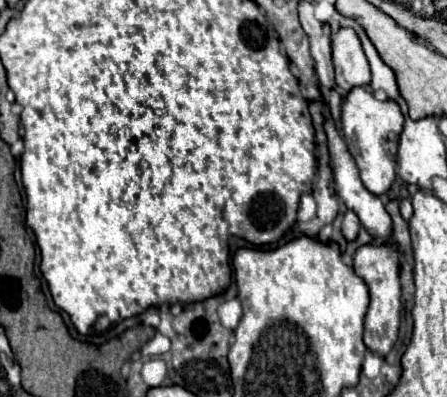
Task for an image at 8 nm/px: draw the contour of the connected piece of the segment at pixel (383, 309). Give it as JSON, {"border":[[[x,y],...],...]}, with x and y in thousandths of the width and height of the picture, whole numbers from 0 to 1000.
{"border":[[[814,617],[792,642],[792,683],[814,703],[828,738],[828,768],[814,804],[814,864],[823,884],[864,899],[890,854],[895,824],[895,768],[899,768],[899,728],[895,728],[895,673],[890,673],[890,632],[886,617]]]}

